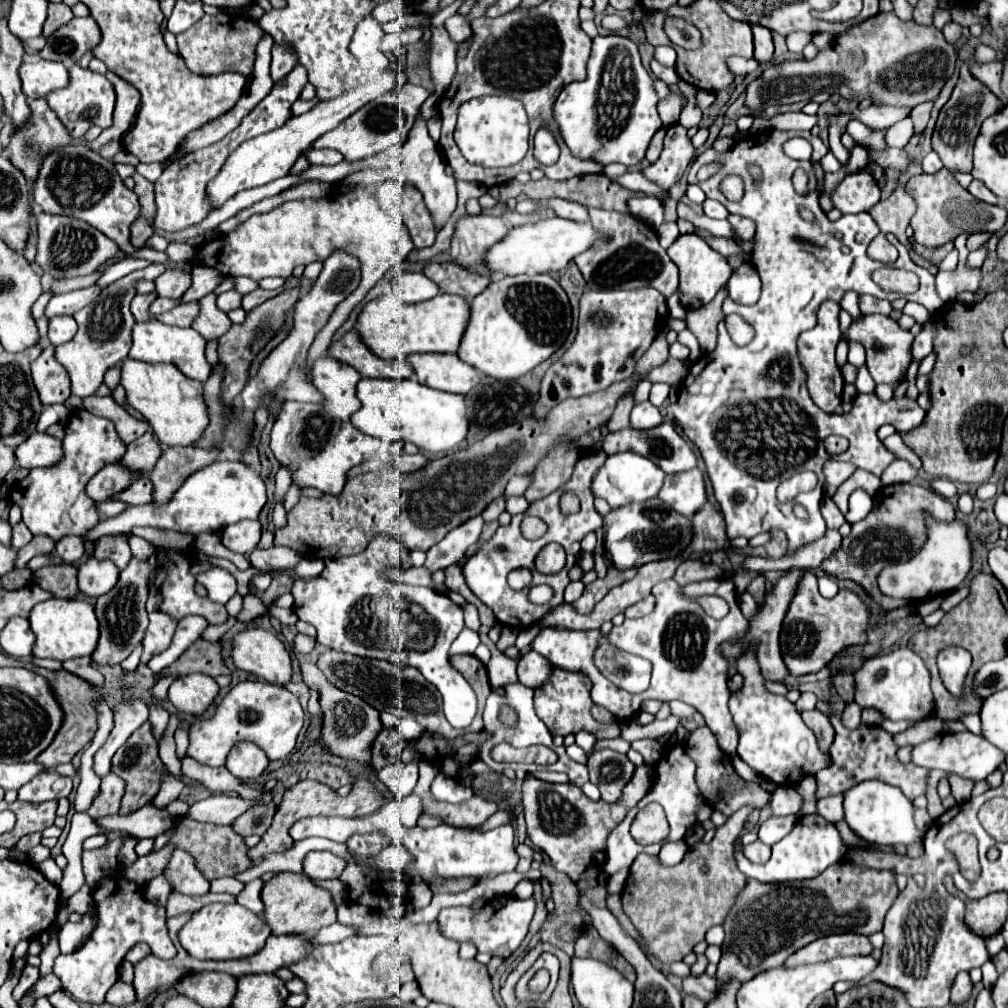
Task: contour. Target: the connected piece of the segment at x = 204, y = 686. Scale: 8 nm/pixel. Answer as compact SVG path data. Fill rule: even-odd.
M188 674L174 680L168 698L178 710L188 714L202 714L218 694L218 684L206 674Z

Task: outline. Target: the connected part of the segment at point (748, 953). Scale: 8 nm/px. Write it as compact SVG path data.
M846 858L812 880L764 884L746 878L746 888L738 894L734 908L730 908L722 924L726 938L722 942L716 978L722 982L746 982L764 970L782 966L790 954L822 936L842 932L870 936L880 932L884 914L896 896L898 886L894 872L858 866Z

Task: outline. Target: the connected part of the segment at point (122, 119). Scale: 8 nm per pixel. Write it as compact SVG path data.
M106 72L106 78L114 84L118 112L114 114L114 124L110 128L106 128L94 142L82 142L84 146L88 146L92 150L100 150L104 144L108 144L112 140L120 140L128 132L128 128L136 116L136 110L140 106L140 92L130 82L118 78L114 72Z

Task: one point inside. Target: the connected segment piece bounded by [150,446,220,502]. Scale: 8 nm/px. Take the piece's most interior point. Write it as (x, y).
(175, 465)

